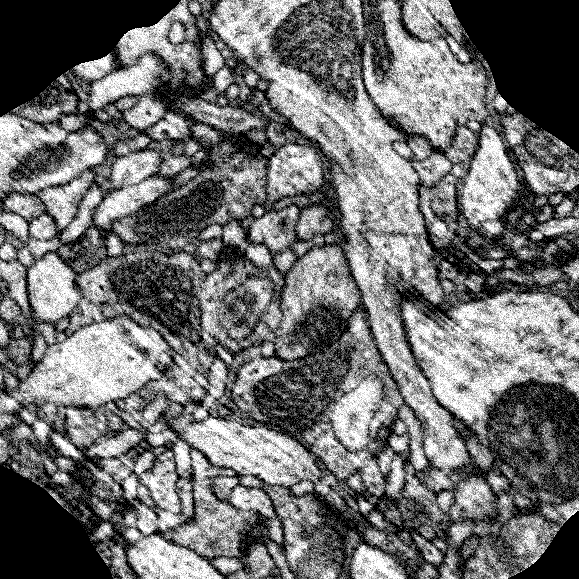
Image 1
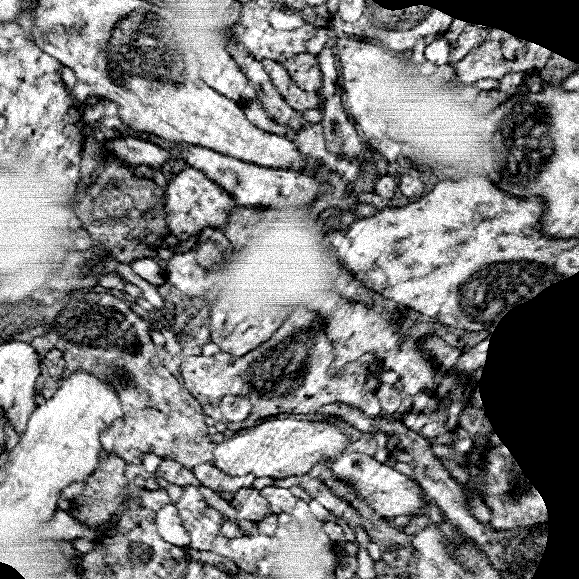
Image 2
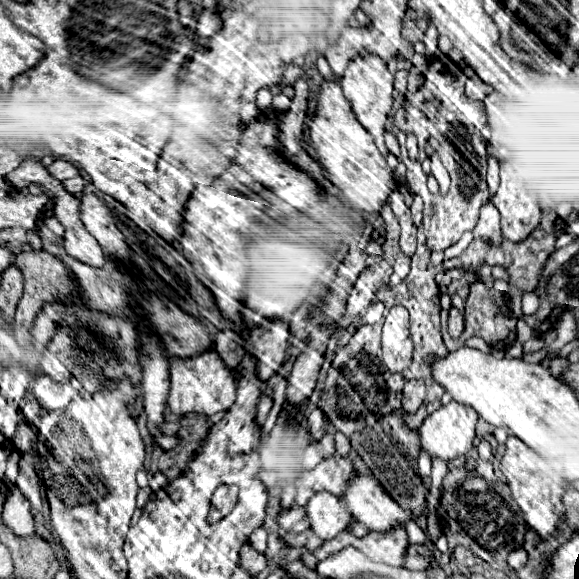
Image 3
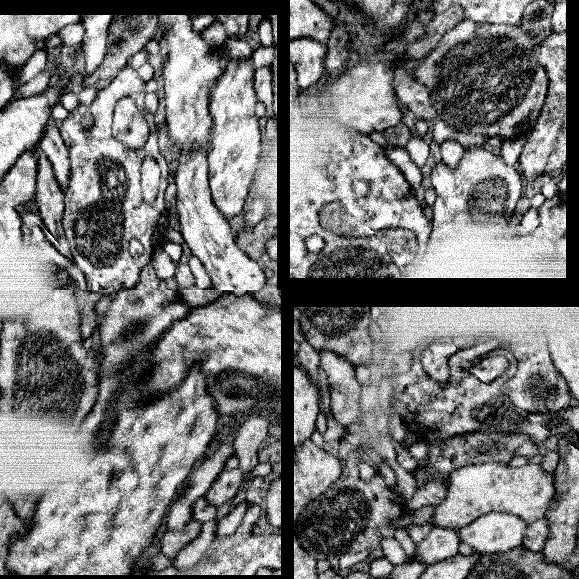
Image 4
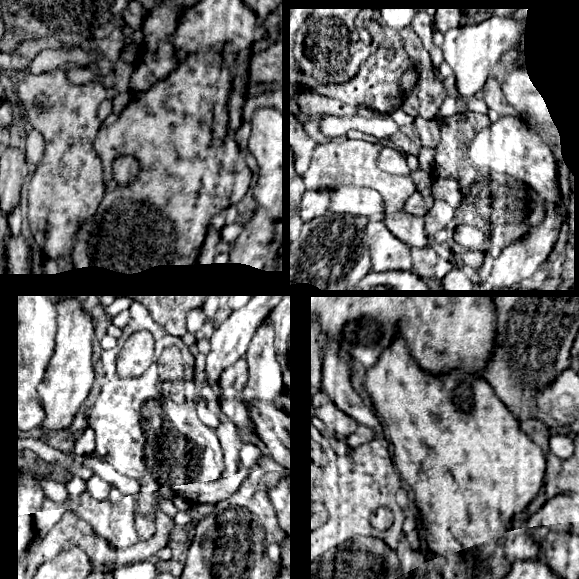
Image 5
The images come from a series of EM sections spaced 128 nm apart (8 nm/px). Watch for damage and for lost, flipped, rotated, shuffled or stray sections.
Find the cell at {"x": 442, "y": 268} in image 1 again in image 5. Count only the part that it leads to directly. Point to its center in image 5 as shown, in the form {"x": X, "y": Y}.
{"x": 364, "y": 435}

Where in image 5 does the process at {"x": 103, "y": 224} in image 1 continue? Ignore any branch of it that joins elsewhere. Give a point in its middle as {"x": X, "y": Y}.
{"x": 408, "y": 227}

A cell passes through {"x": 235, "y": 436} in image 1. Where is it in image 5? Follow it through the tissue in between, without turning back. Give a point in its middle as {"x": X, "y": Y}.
{"x": 34, "y": 318}

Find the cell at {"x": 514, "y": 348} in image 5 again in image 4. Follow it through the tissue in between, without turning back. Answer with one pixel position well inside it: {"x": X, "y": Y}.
{"x": 47, "y": 386}

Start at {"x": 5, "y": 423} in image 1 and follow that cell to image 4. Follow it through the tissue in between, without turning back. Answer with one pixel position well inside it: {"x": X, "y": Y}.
{"x": 313, "y": 471}

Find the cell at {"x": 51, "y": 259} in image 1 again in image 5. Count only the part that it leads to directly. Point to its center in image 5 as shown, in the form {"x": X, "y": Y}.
{"x": 473, "y": 51}

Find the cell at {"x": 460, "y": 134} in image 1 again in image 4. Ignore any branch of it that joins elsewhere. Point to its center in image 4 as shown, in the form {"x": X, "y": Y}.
{"x": 558, "y": 54}

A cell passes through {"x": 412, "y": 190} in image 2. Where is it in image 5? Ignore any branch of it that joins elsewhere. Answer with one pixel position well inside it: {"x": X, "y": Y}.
{"x": 340, "y": 422}

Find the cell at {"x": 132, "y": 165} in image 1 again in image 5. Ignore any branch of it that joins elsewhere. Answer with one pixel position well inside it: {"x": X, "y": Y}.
{"x": 364, "y": 201}

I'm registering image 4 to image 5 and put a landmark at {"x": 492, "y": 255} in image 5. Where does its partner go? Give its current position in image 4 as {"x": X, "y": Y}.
{"x": 329, "y": 578}

